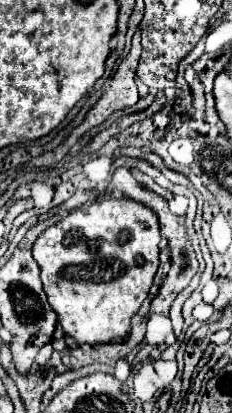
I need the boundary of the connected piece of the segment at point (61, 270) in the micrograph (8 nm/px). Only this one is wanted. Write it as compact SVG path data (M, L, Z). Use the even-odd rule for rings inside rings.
M104 198L100 202L84 204L58 224L50 226L32 246L32 256L42 270L42 284L48 304L58 314L60 326L78 344L104 344L122 338L130 330L132 316L146 300L160 256L160 224L154 212L130 198Z

